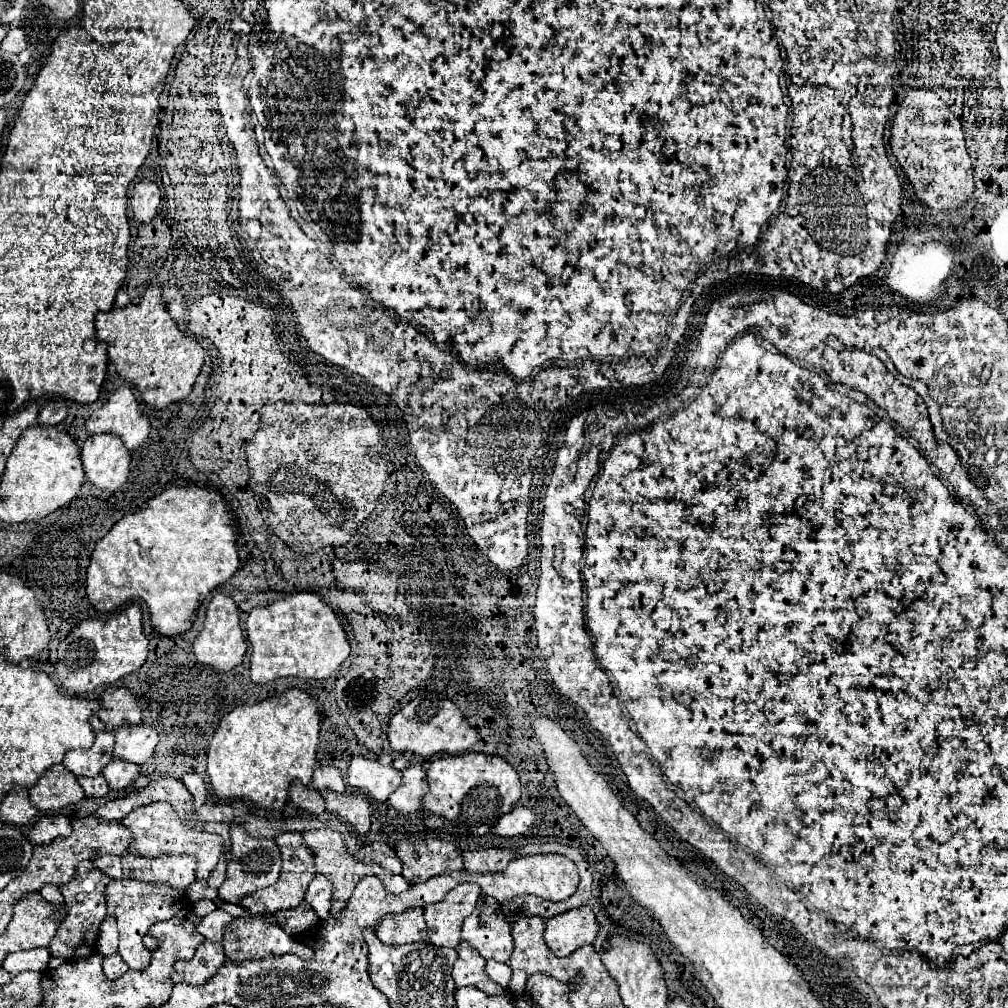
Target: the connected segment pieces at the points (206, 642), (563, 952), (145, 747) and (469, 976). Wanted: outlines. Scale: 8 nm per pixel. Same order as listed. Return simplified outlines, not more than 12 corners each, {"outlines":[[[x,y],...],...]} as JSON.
{"outlines":[[[214,595],[194,657],[230,671],[246,653],[238,607]],[[588,905],[546,919],[544,943],[558,957],[594,943]],[[150,725],[118,727],[114,759],[148,761],[158,745]],[[466,941],[458,945],[452,979],[456,987],[476,987],[486,995],[506,989],[490,981],[486,959]]]}

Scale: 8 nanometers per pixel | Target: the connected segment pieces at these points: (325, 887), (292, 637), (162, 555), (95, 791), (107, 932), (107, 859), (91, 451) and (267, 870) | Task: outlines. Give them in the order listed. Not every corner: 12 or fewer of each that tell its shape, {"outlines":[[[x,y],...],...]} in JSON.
{"outlines":[[[316,875],[306,901],[326,923],[330,911],[330,881]],[[294,593],[246,619],[252,681],[326,679],[350,655],[338,613]],[[170,487],[96,543],[98,611],[184,633],[240,565],[218,491]],[[82,777],[86,797],[104,797],[110,791],[106,779]],[[112,915],[100,925],[96,949],[104,957],[118,951],[118,931]],[[104,855],[100,871],[114,879],[166,883],[184,891],[194,883],[190,857],[146,859]],[[92,435],[82,447],[86,479],[120,489],[130,453],[116,435]],[[232,827],[234,861],[220,899],[240,903],[278,881],[282,861],[270,839]]]}

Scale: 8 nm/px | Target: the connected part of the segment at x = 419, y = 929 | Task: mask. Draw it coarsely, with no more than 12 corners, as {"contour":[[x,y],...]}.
{"contour":[[422,909],[386,915],[376,937],[386,945],[426,941]]}

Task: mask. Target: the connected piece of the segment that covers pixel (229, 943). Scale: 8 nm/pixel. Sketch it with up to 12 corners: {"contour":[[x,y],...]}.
{"contour":[[234,919],[224,953],[234,963],[272,955],[312,959],[280,927]]}

